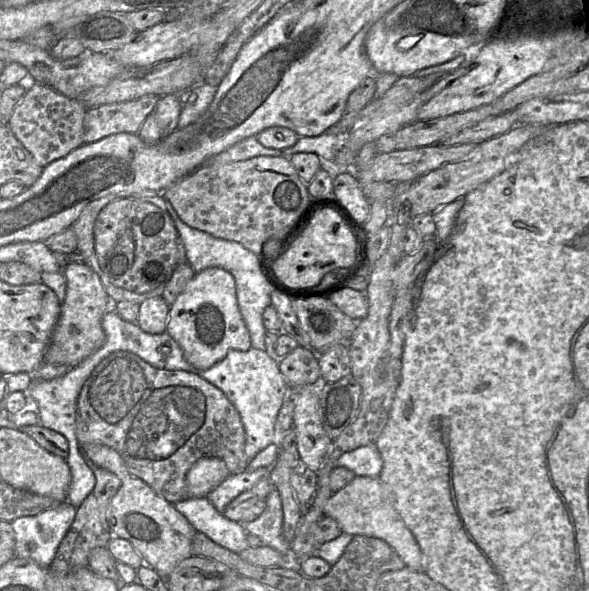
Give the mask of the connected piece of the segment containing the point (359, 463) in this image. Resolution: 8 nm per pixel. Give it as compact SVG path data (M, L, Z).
M373 443L343 453L337 459L336 466L351 470L355 476L377 478L382 471L383 461Z

